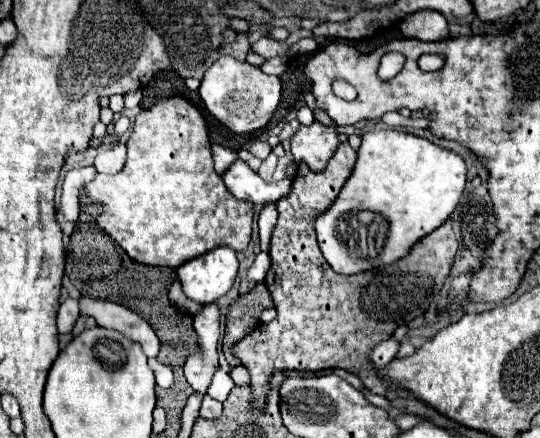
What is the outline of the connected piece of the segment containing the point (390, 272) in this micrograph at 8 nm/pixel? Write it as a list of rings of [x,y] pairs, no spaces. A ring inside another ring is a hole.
[[[343,142],[325,172],[313,174],[305,164],[299,164],[291,192],[277,202],[279,220],[271,236],[271,268],[265,278],[267,290],[277,308],[277,318],[259,324],[233,348],[235,356],[251,374],[251,404],[261,412],[265,410],[269,380],[277,370],[319,372],[325,368],[343,368],[359,376],[365,388],[373,394],[387,394],[391,388],[377,376],[377,368],[369,362],[367,352],[381,340],[391,338],[397,326],[423,314],[423,304],[431,302],[441,290],[453,266],[459,242],[451,230],[451,220],[417,242],[405,258],[391,266],[381,266],[379,270],[369,270],[357,276],[343,276],[327,266],[315,240],[315,216],[333,204],[347,182],[355,160],[357,152],[349,142]],[[349,298],[359,298],[353,306],[353,312],[357,310],[353,316],[345,314],[351,308],[347,306]]]

